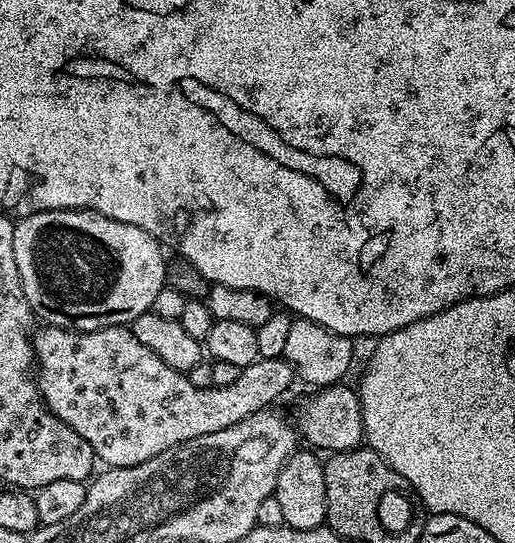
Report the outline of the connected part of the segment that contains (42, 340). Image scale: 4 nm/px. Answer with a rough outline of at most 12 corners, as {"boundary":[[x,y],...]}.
{"boundary":[[129,327],[33,333],[42,403],[112,468],[277,405],[277,356],[201,389]]}

